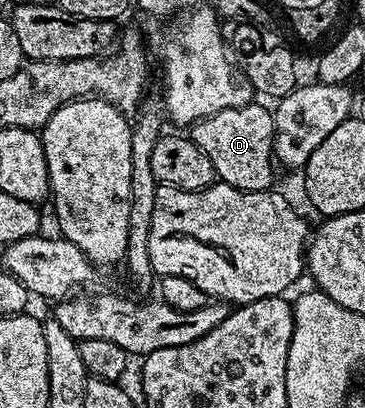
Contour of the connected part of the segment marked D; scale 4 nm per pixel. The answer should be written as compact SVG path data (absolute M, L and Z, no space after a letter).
M255 100L240 108L224 108L222 112L216 112L195 122L193 126L189 127L188 136L196 144L196 148L200 148L200 152L204 152L204 156L208 156L208 160L212 160L215 175L232 188L269 190L275 185L274 116L269 105Z

